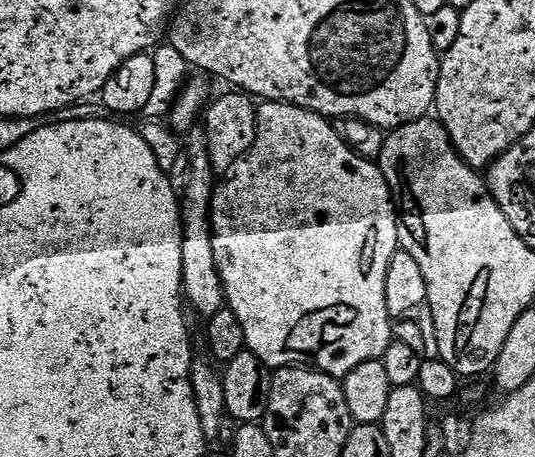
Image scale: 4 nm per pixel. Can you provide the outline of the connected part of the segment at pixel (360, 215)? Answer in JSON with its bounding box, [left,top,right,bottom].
[211,101,398,380]

